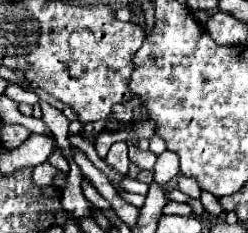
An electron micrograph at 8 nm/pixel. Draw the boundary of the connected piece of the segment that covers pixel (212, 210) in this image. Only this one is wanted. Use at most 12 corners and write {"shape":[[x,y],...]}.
{"shape":[[201,192],[201,204],[213,216],[223,212],[217,198]]}

